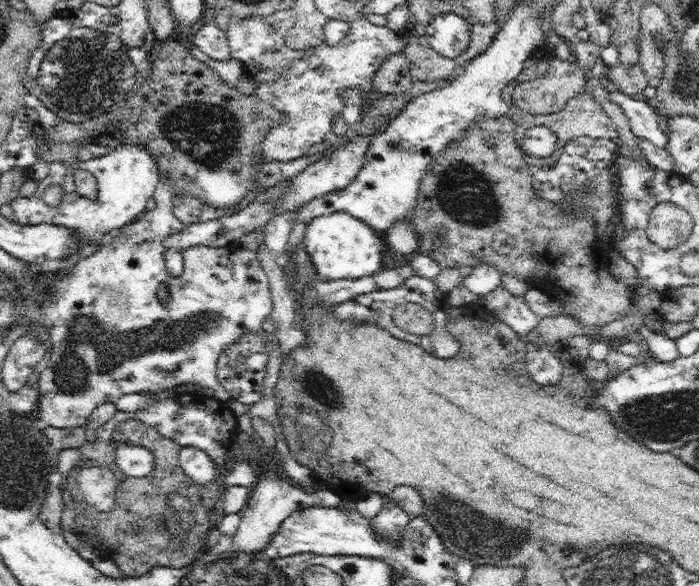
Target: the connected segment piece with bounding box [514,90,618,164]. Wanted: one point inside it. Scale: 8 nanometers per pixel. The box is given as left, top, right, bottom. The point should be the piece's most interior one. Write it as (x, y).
(582, 116)

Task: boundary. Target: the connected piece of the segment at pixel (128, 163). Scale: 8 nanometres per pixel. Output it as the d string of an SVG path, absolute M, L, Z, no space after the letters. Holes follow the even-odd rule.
M119 144L98 158L70 163L71 165L66 168L64 161L51 162L50 173L42 181L38 181L36 193L26 199L18 196L9 204L14 212L14 222L20 225L61 225L76 233L83 246L92 244L92 241L97 245L99 242L107 241L118 230L126 224L133 223L142 212L147 211L148 199L153 197L160 181L160 171L154 155L136 144ZM76 169L86 169L94 174L99 188L97 200L82 197L76 191L68 192L68 180L72 180L72 174ZM48 186L63 188L65 194L60 205L53 207L44 203L44 190Z

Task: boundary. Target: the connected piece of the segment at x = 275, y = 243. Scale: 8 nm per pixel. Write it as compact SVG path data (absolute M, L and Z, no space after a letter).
M302 209L291 211L282 215L274 215L273 218L264 226L265 245L270 253L283 254L286 252L293 226L298 220L298 214Z

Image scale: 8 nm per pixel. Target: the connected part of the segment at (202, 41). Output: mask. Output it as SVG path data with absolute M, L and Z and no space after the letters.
M215 20L204 24L194 33L193 44L214 60L231 59L226 33L217 27Z

